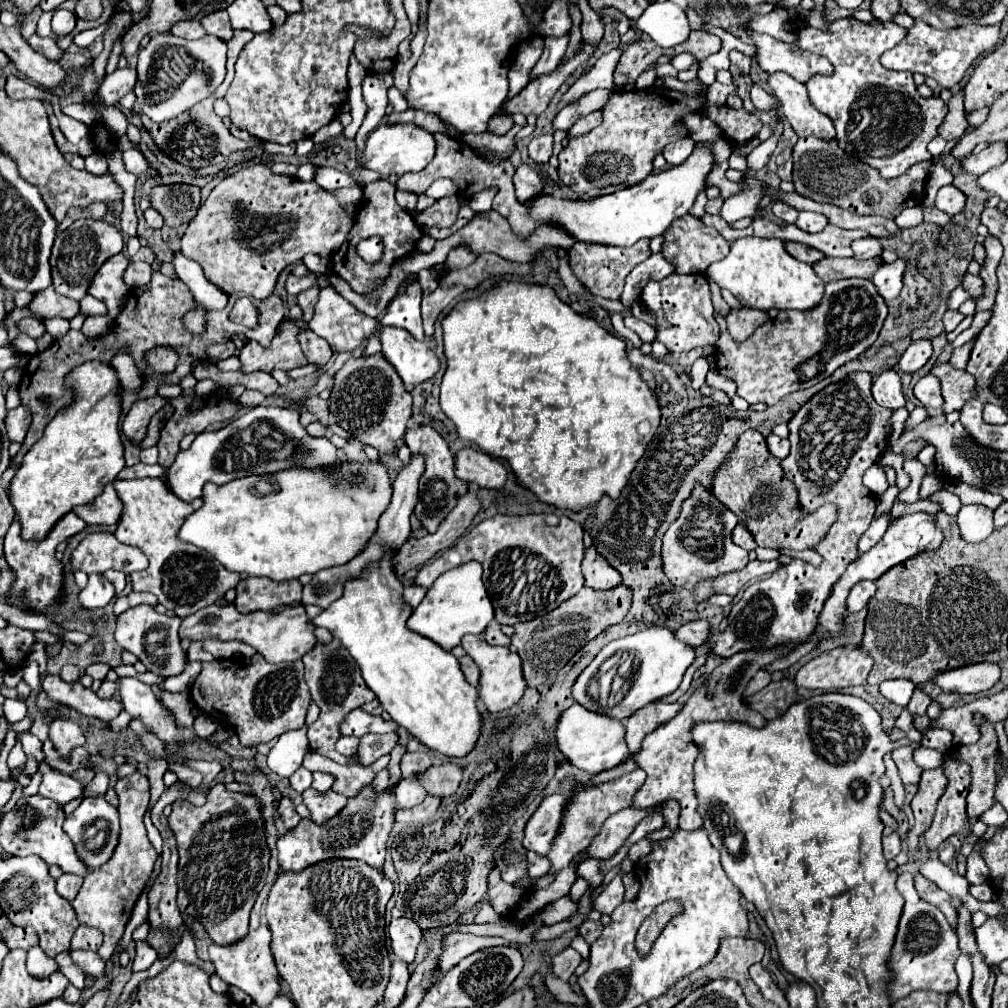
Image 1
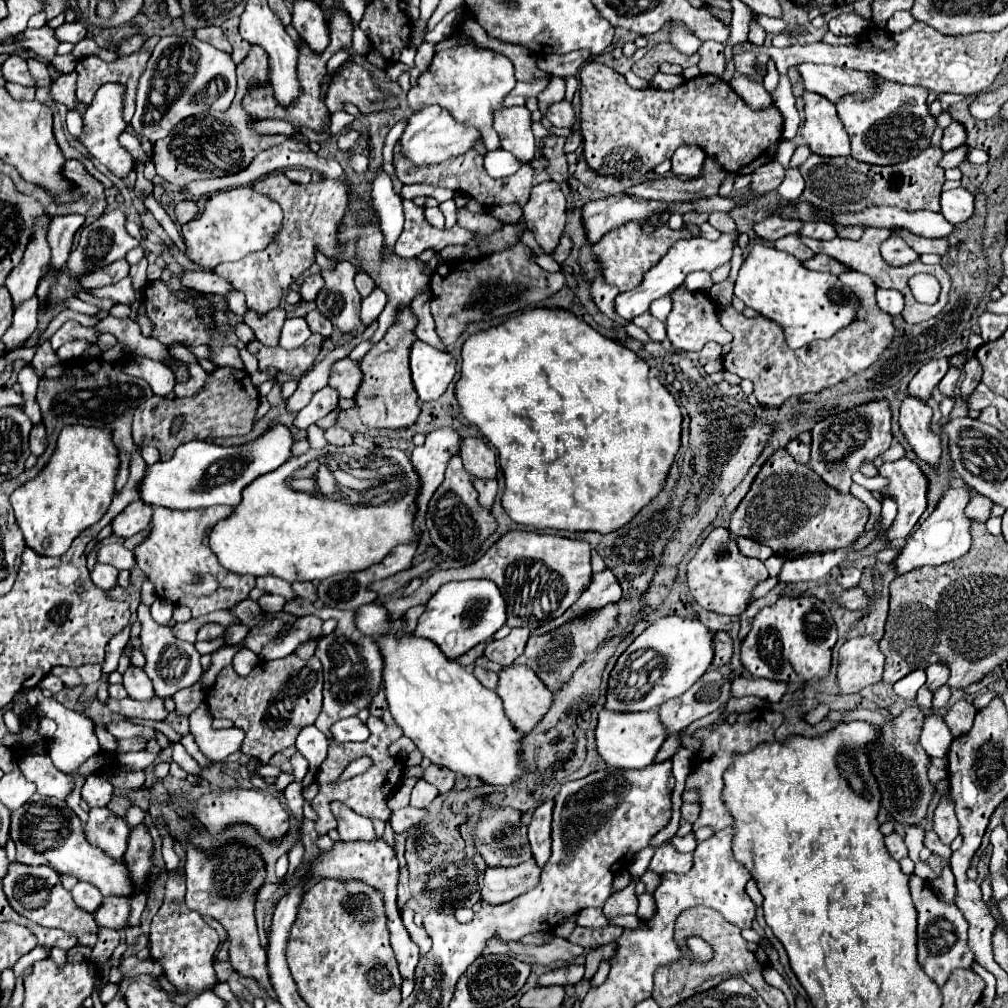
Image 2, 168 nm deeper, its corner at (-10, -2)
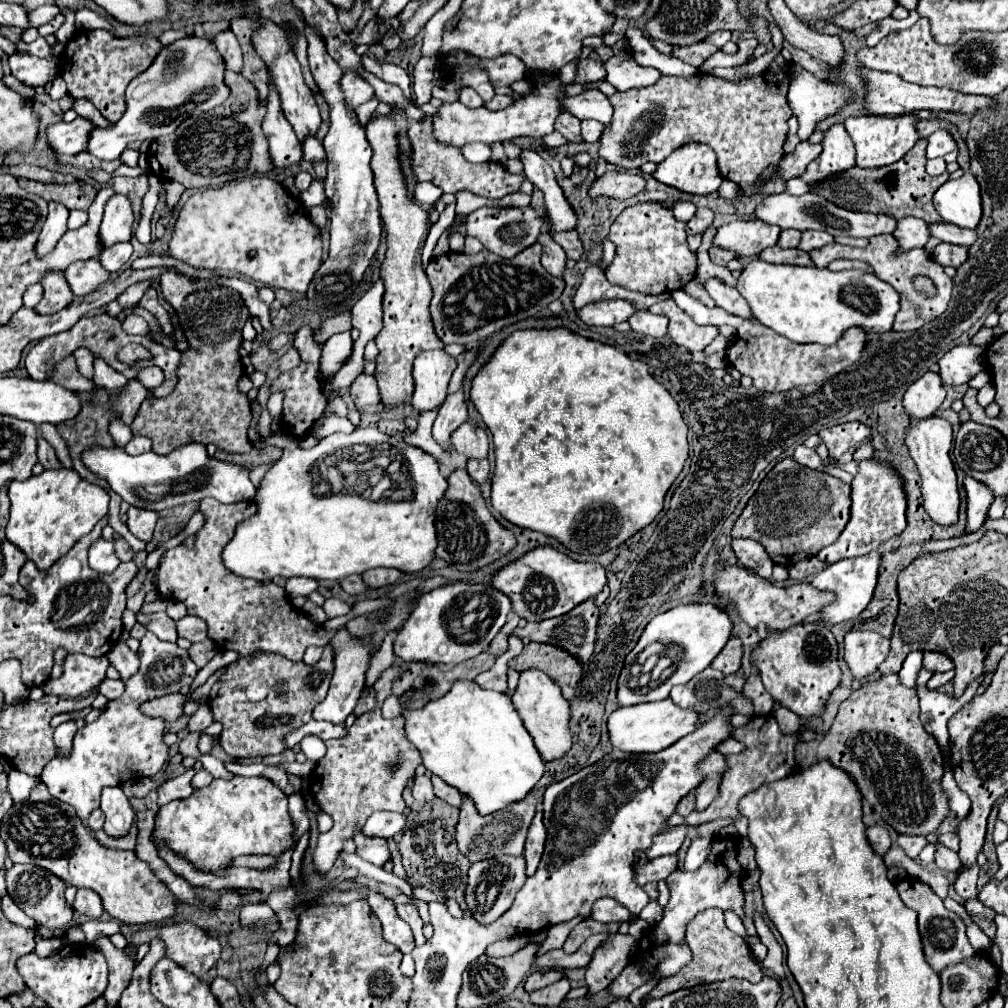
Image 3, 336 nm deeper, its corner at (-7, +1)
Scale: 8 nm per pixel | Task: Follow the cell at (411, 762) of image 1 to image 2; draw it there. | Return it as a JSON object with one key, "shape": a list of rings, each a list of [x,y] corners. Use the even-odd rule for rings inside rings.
{"shape":[[[431,765],[431,767],[427,767],[427,769],[425,769],[423,779],[425,779],[427,783],[435,785],[435,787],[439,789],[439,793],[449,793],[449,791],[453,789],[453,785],[455,785],[457,775],[455,775],[455,773],[451,773],[449,769],[441,769],[441,767]]]}

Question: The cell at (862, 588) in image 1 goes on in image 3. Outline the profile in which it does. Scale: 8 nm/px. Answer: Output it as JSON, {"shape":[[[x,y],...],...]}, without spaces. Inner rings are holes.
{"shape":[[[716,562],[712,586],[714,586],[714,596],[728,604],[732,602],[734,608],[738,610],[740,618],[748,626],[756,628],[760,622],[764,622],[768,626],[768,630],[790,628],[792,624],[806,620],[810,614],[820,614],[824,604],[830,604],[832,600],[836,600],[834,592],[822,592],[808,582],[796,582],[792,586],[778,588],[776,584],[764,580],[758,572],[754,572],[750,568],[730,566],[726,562]]]}

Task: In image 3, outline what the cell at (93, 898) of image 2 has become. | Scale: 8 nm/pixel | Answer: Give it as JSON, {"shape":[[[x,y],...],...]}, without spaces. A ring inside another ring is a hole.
{"shape":[[[80,888],[74,898],[74,910],[80,914],[86,914],[90,918],[100,918],[104,914],[104,908],[100,904],[100,896],[88,888]]]}

